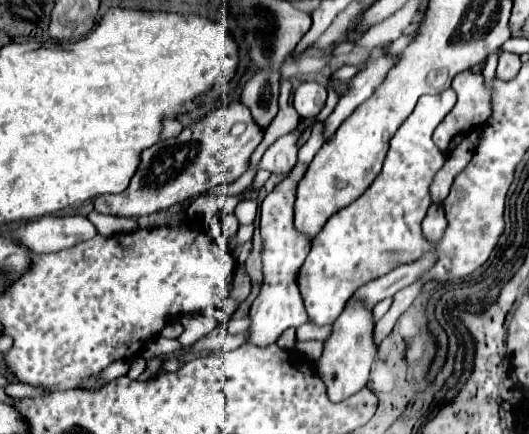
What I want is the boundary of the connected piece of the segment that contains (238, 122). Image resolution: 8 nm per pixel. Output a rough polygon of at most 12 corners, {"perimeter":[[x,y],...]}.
{"perimeter":[[243,102],[141,152],[95,210],[151,216],[231,184],[263,140]]}

